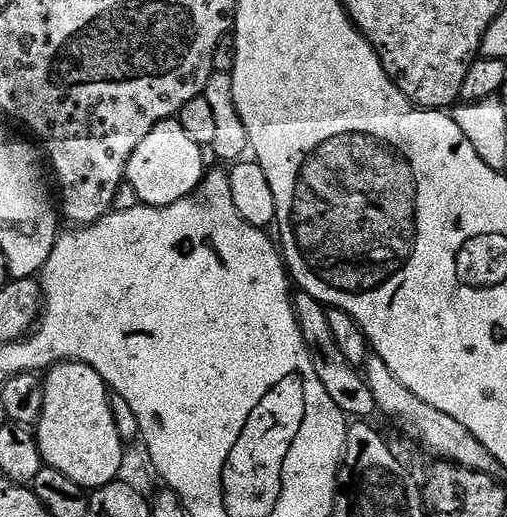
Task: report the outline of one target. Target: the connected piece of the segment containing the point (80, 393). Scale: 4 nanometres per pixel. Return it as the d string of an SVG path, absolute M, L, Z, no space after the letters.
M59 362L46 371L43 378L45 388L45 408L35 430L35 439L39 442L39 451L44 463L57 472L65 472L69 480L88 491L98 490L99 487L116 481L120 477L119 469L123 466L123 449L125 443L117 432L117 424L113 420L111 411L111 394L107 389L107 382L101 380L89 364L80 362Z

